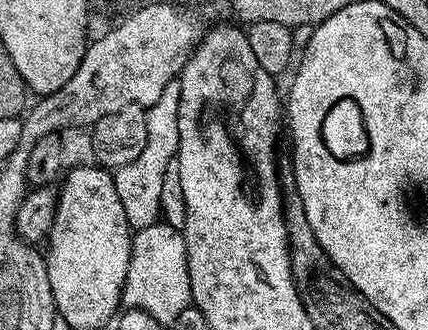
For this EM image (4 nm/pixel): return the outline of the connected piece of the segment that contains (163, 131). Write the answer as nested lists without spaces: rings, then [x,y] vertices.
[[[175,80],[164,88],[160,100],[146,110],[148,124],[148,144],[132,164],[124,164],[119,170],[113,171],[116,184],[116,196],[120,196],[120,205],[124,208],[124,216],[128,220],[131,231],[137,232],[148,228],[159,221],[160,188],[164,184],[164,172],[168,172],[168,164],[178,157],[180,144],[180,128],[178,127],[178,113],[180,112],[180,81]]]

